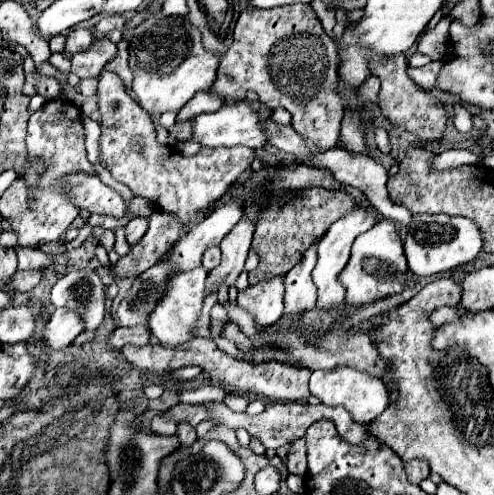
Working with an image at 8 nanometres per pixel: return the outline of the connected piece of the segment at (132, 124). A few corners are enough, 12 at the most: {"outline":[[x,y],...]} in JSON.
{"outline":[[114,73],[100,155],[134,195],[192,221],[250,167],[248,147],[182,157]]}

